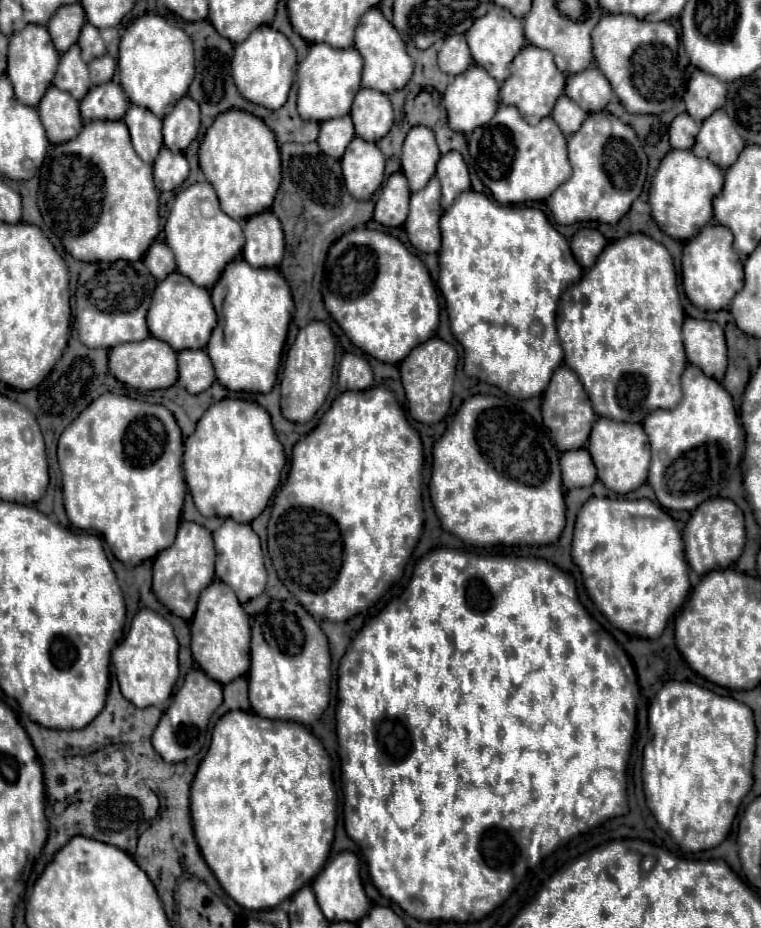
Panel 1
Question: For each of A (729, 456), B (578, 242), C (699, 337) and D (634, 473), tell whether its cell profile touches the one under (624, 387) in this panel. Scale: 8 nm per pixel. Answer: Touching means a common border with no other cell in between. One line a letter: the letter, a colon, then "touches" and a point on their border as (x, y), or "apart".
A: touches (673, 406)
B: touches (597, 257)
C: touches (682, 341)
D: touches (619, 421)

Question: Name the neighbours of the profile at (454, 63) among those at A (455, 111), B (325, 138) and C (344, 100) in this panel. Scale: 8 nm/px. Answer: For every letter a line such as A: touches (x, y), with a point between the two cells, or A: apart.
A: touches (465, 70)
B: apart
C: apart

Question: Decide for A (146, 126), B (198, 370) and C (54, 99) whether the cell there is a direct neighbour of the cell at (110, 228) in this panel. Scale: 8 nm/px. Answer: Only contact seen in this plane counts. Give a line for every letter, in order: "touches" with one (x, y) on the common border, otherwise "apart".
A: touches (136, 151)
B: apart
C: touches (69, 140)

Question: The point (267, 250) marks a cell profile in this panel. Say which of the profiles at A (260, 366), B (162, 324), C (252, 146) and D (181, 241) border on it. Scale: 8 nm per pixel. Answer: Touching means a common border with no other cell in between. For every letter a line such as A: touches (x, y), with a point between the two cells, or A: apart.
A: touches (256, 267)
B: apart
C: touches (255, 214)
D: touches (243, 237)

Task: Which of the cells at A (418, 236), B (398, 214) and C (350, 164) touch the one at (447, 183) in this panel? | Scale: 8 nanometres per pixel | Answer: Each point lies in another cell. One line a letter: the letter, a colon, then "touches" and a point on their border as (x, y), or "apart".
A: touches (440, 192)
B: apart
C: apart

